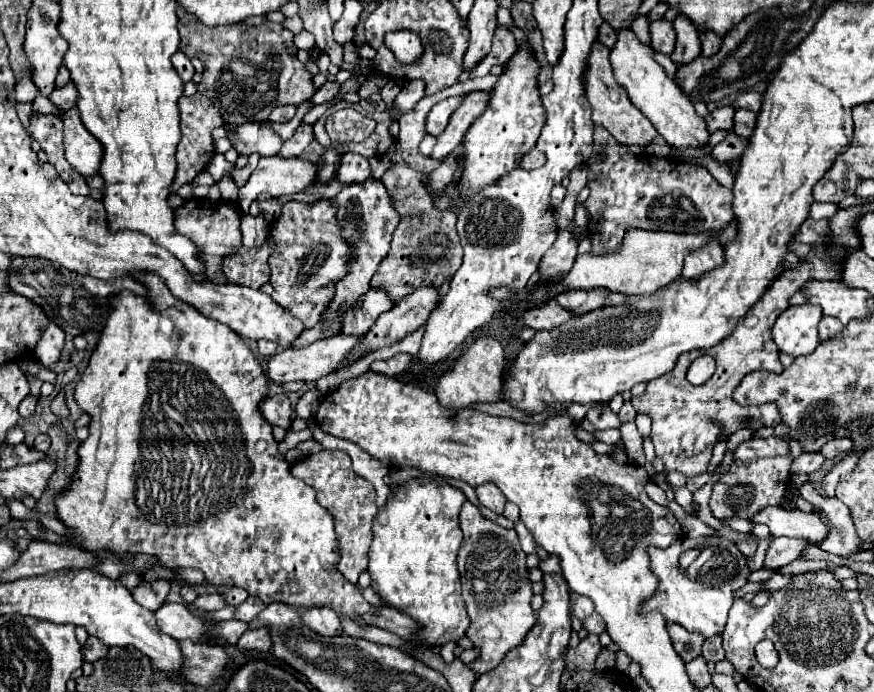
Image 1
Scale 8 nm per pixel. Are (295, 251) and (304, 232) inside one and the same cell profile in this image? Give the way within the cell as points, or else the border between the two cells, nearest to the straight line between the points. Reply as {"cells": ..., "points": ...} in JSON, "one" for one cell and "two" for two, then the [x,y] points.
{"cells":"one","points":[[309,247]]}

